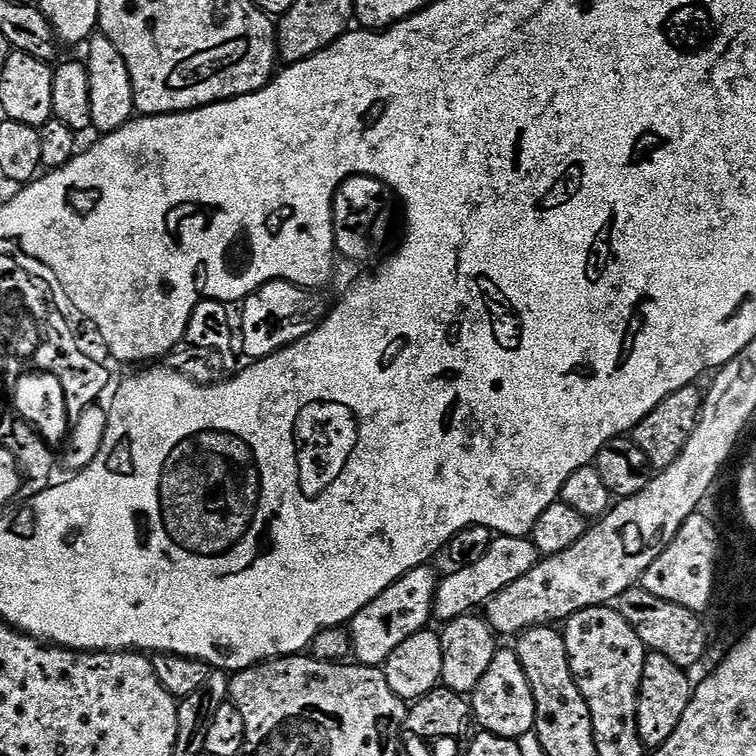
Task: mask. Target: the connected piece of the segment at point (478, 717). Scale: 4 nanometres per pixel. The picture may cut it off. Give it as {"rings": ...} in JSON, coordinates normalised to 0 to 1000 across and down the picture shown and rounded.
{"rings":[[[663,856],[657,861],[653,876],[648,876],[648,886],[638,892],[638,902],[632,902],[632,907],[622,917],[622,930],[628,956],[636,958],[634,962],[642,968],[687,980],[688,975],[708,964],[706,918],[701,913],[696,886],[690,886],[690,876],[685,876],[676,856]]]}

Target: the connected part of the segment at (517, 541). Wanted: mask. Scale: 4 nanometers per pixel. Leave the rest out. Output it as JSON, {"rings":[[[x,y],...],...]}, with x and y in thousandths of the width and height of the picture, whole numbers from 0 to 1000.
{"rings":[[[657,708],[652,713],[648,728],[632,743],[627,743],[615,751],[603,751],[593,763],[583,766],[577,775],[577,790],[571,803],[573,816],[582,823],[591,823],[628,811],[634,802],[644,800],[669,775],[685,770],[685,765],[694,762],[708,747],[714,745],[717,737],[709,721],[702,713],[692,709],[663,709]]]}

